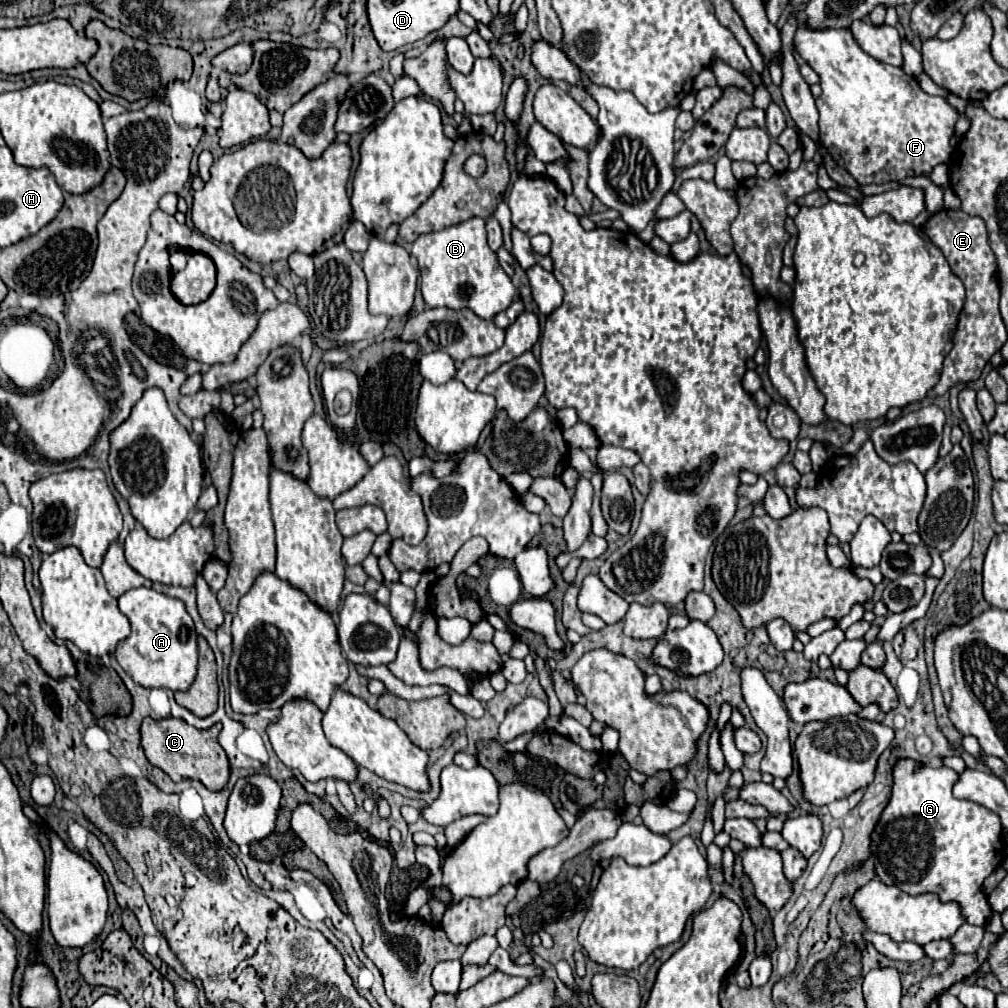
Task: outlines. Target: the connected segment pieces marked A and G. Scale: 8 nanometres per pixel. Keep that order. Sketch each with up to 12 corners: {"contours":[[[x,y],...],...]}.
{"contours":[[[153,588],[119,598],[131,634],[115,650],[145,688],[185,692],[197,634]],[[893,764],[871,832],[881,882],[991,908],[1001,822],[951,794],[957,772]]]}

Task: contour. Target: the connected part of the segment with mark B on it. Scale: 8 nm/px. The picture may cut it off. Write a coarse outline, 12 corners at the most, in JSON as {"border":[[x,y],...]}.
{"border":[[483,218],[419,236],[429,308],[491,320],[517,294]]}

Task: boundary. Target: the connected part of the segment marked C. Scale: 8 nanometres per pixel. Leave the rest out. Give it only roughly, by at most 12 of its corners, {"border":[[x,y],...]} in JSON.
{"border":[[145,718],[141,748],[173,782],[229,780],[221,724]]}

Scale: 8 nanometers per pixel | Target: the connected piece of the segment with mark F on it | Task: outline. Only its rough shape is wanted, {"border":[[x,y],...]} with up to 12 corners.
{"border":[[801,22],[819,142],[859,184],[931,174],[959,114]]}

